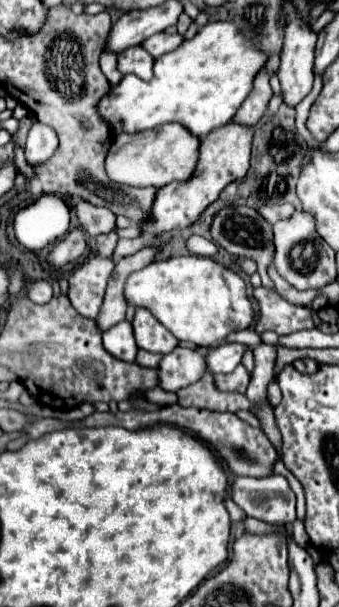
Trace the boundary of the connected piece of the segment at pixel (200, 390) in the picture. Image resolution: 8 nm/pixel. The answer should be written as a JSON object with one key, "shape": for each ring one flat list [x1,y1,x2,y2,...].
{"shape":[[204,374,198,382,178,390,176,394,180,406,196,406,218,412,238,412,250,408,250,400,242,398,240,394,218,392,212,384,212,374]]}

